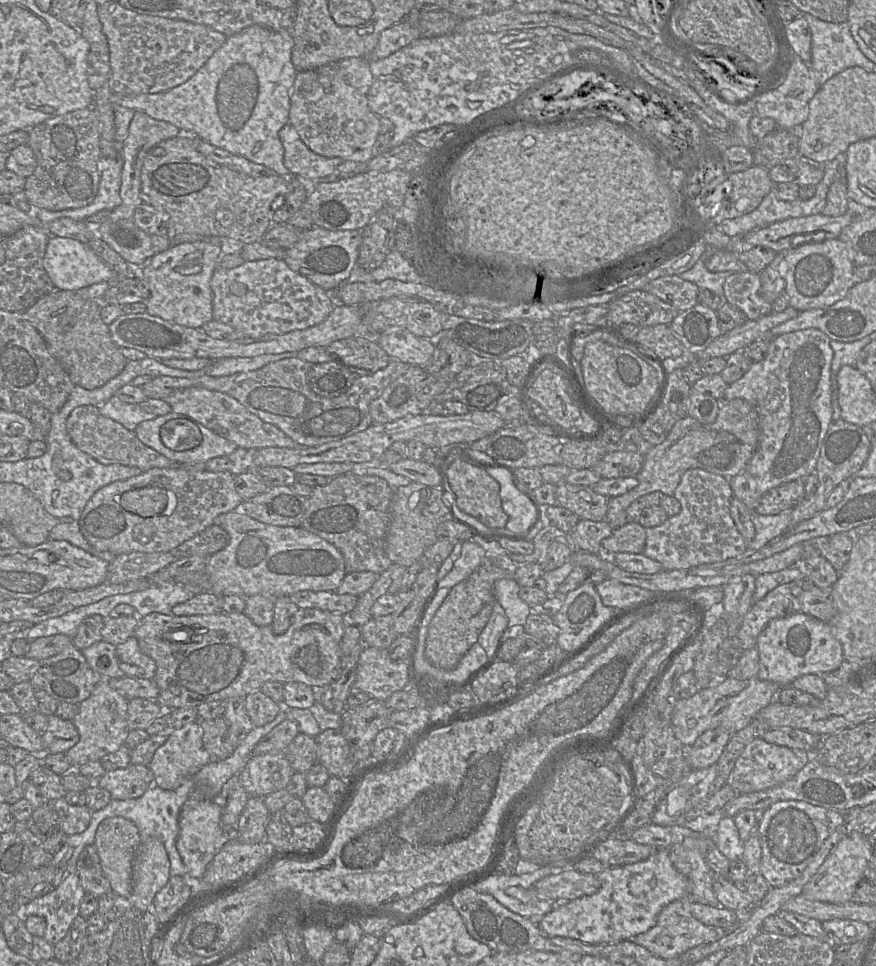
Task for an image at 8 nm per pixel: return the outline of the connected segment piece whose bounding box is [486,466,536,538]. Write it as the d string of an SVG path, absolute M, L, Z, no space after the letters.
M486 466L486 471L500 485L502 508L508 516L506 526L498 533L504 533L504 538L528 535L536 522L534 501L516 487L511 469Z

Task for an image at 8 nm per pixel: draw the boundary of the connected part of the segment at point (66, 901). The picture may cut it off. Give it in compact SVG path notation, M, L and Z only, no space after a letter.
M77 872L68 874L53 891L22 905L15 913L22 920L40 916L46 921L44 939L55 946L67 934L75 918L85 891Z

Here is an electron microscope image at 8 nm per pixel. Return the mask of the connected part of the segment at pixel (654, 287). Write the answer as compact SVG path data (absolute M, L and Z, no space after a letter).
M668 275L652 280L642 288L662 301L672 305L679 312L688 310L697 304L699 287L679 275Z

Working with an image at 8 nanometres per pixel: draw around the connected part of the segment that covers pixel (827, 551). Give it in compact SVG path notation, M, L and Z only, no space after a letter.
M841 532L830 536L818 537L808 542L824 557L837 571L848 562L855 539Z

